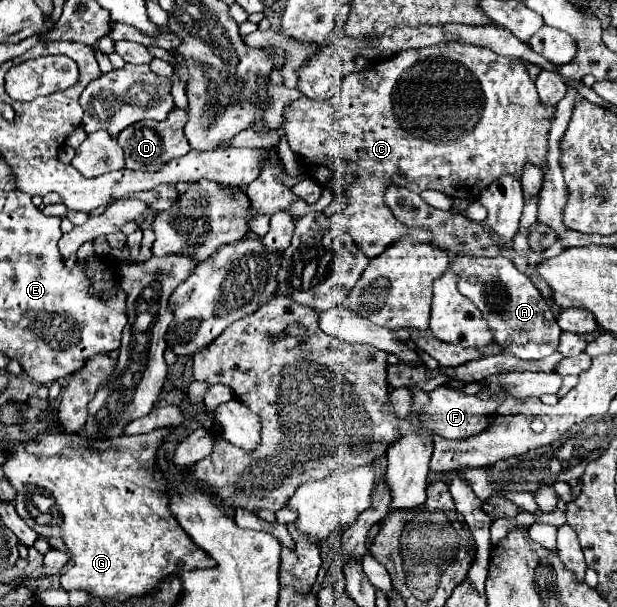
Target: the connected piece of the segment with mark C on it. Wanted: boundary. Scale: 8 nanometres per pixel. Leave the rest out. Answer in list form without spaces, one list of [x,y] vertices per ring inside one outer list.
[[[433,45],[433,47],[423,47],[423,49],[401,51],[401,53],[393,55],[391,59],[387,57],[387,59],[379,59],[375,63],[371,61],[363,71],[347,75],[343,79],[343,83],[341,83],[341,91],[335,97],[331,97],[331,99],[313,101],[313,99],[301,97],[301,99],[293,101],[285,109],[283,131],[285,131],[285,137],[287,137],[287,143],[289,143],[291,151],[301,159],[301,163],[307,169],[313,169],[313,171],[307,171],[309,177],[315,179],[321,187],[333,189],[333,193],[337,197],[345,197],[347,207],[339,213],[341,229],[355,239],[357,247],[369,259],[373,259],[373,257],[381,255],[387,247],[391,247],[393,243],[397,243],[397,241],[401,241],[405,237],[411,237],[417,243],[433,243],[433,233],[429,229],[425,229],[425,227],[407,227],[407,225],[403,225],[401,221],[397,221],[391,215],[391,209],[383,201],[385,189],[389,185],[399,185],[399,187],[405,187],[409,191],[413,191],[413,193],[421,193],[425,189],[435,189],[435,191],[441,191],[441,193],[445,193],[445,195],[449,195],[453,199],[463,199],[463,201],[473,203],[473,201],[479,199],[479,193],[473,193],[473,189],[483,191],[483,189],[487,189],[491,183],[495,183],[503,175],[511,175],[515,179],[521,179],[523,167],[527,163],[537,165],[541,171],[545,169],[545,157],[547,157],[547,151],[549,151],[549,129],[551,129],[553,117],[555,117],[555,107],[553,105],[545,105],[539,99],[535,83],[531,81],[525,65],[519,59],[507,59],[507,57],[501,57],[501,55],[493,55],[491,49],[477,47],[477,45]]]

